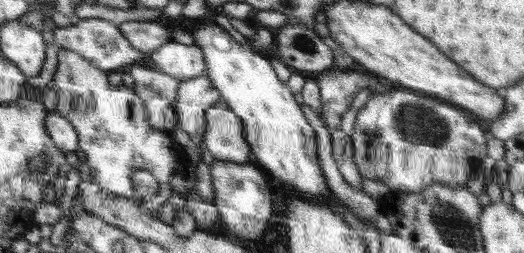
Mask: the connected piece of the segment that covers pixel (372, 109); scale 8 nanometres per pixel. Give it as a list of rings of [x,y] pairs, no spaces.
[[[396,86],[394,90],[380,87],[367,100],[355,117],[350,139],[353,161],[362,177],[381,181],[390,190],[419,192],[433,183],[447,184],[451,187],[465,185],[473,175],[477,162],[487,157],[487,140],[484,133],[481,124],[469,119],[469,114],[466,115],[465,110],[424,92]]]

